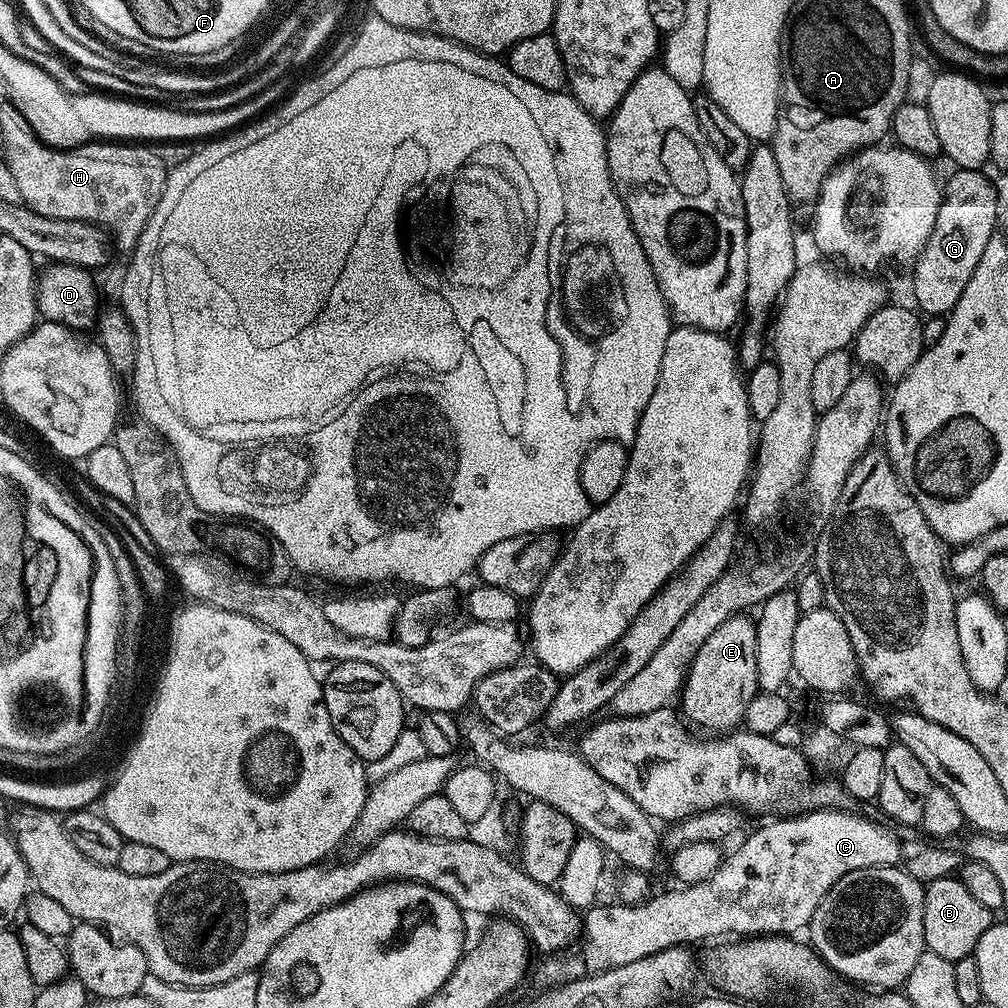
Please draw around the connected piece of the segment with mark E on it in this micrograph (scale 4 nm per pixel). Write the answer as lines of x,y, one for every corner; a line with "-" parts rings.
733,614
722,622
717,629
704,641
697,654
687,666
686,679
683,682
684,696
683,719
689,725
697,724
705,728
708,734
728,734
741,727
744,712
756,695
756,620
748,614

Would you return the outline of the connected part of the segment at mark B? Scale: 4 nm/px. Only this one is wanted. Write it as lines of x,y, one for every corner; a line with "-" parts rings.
955,875
938,878
926,885
922,926
927,951
953,962
971,956
975,953
982,934
986,934
993,922
993,909
975,901
970,895
970,890
966,890
966,886
962,886
962,882

